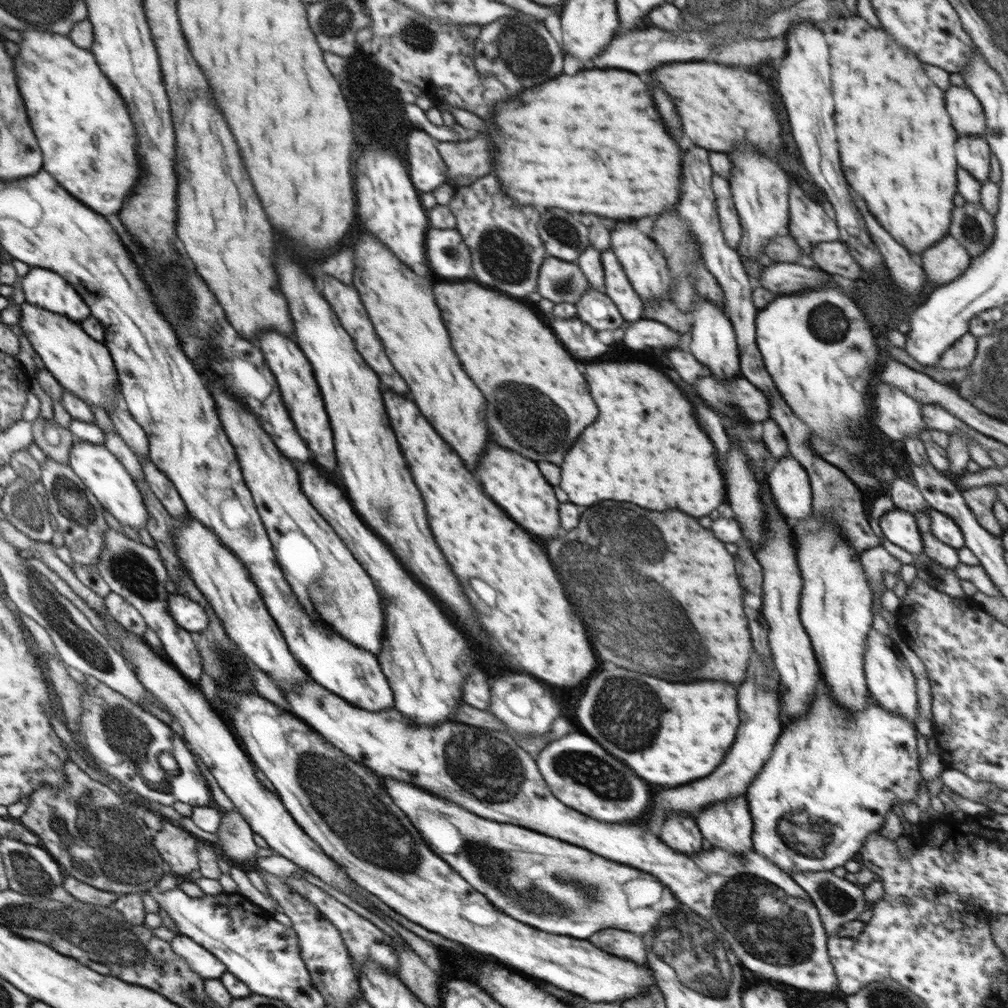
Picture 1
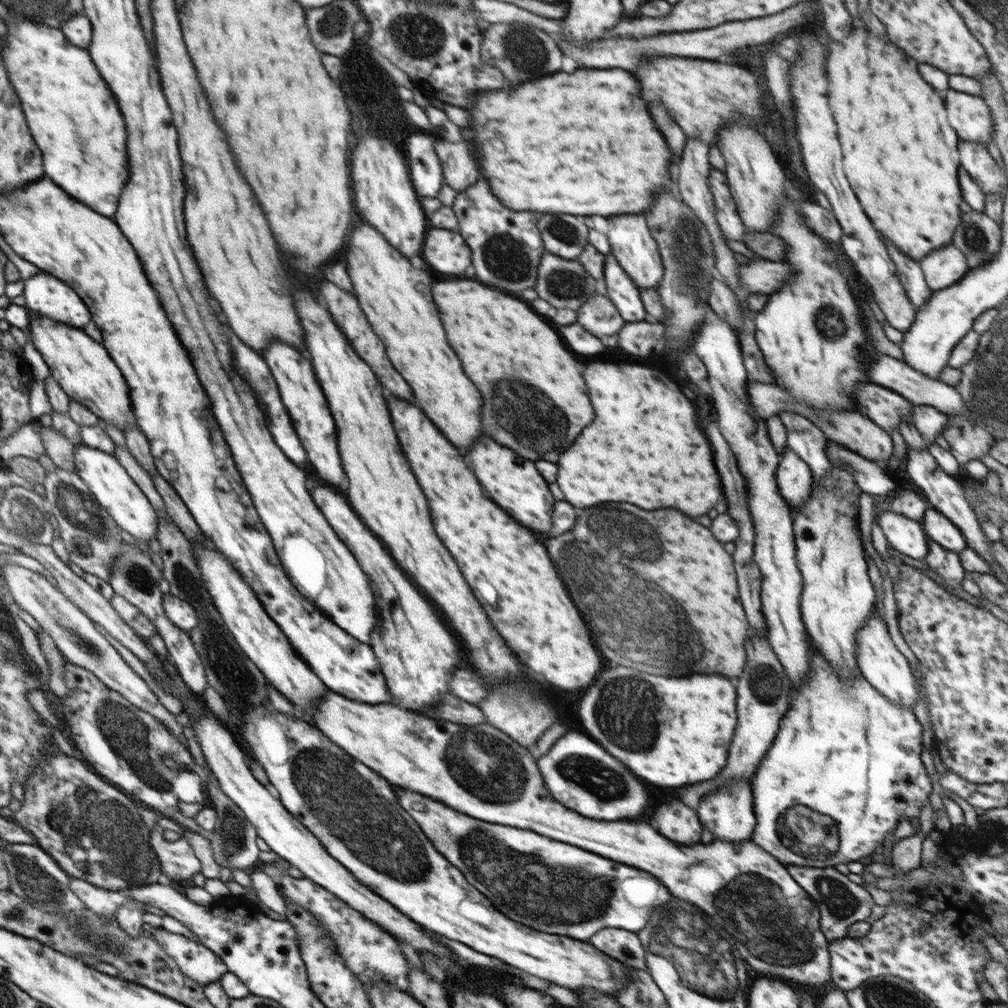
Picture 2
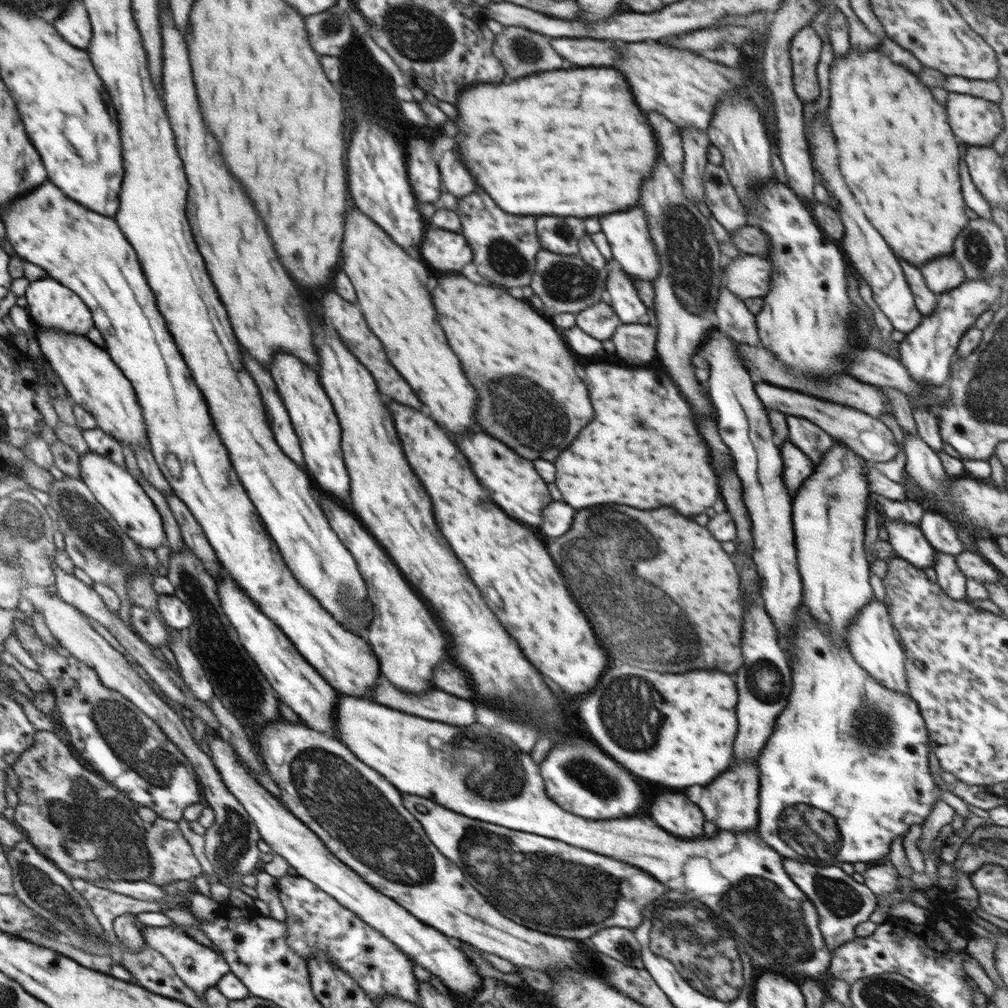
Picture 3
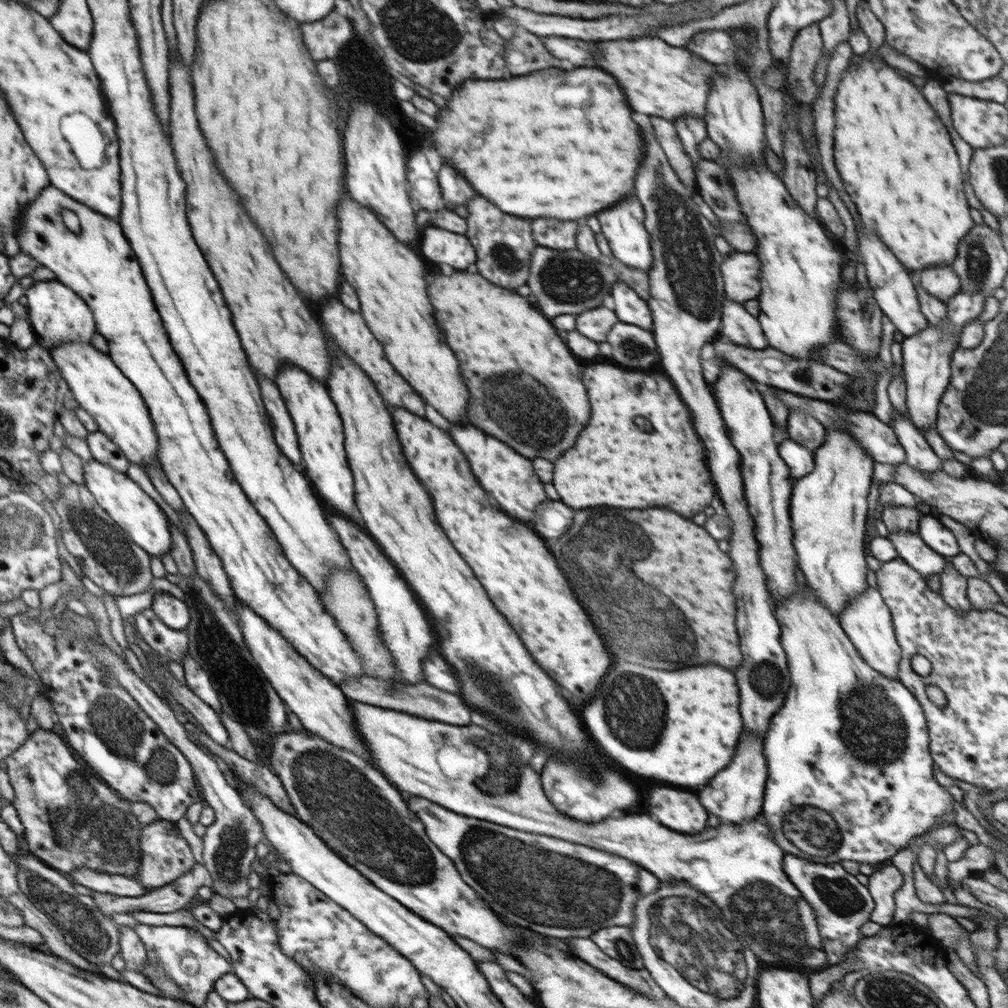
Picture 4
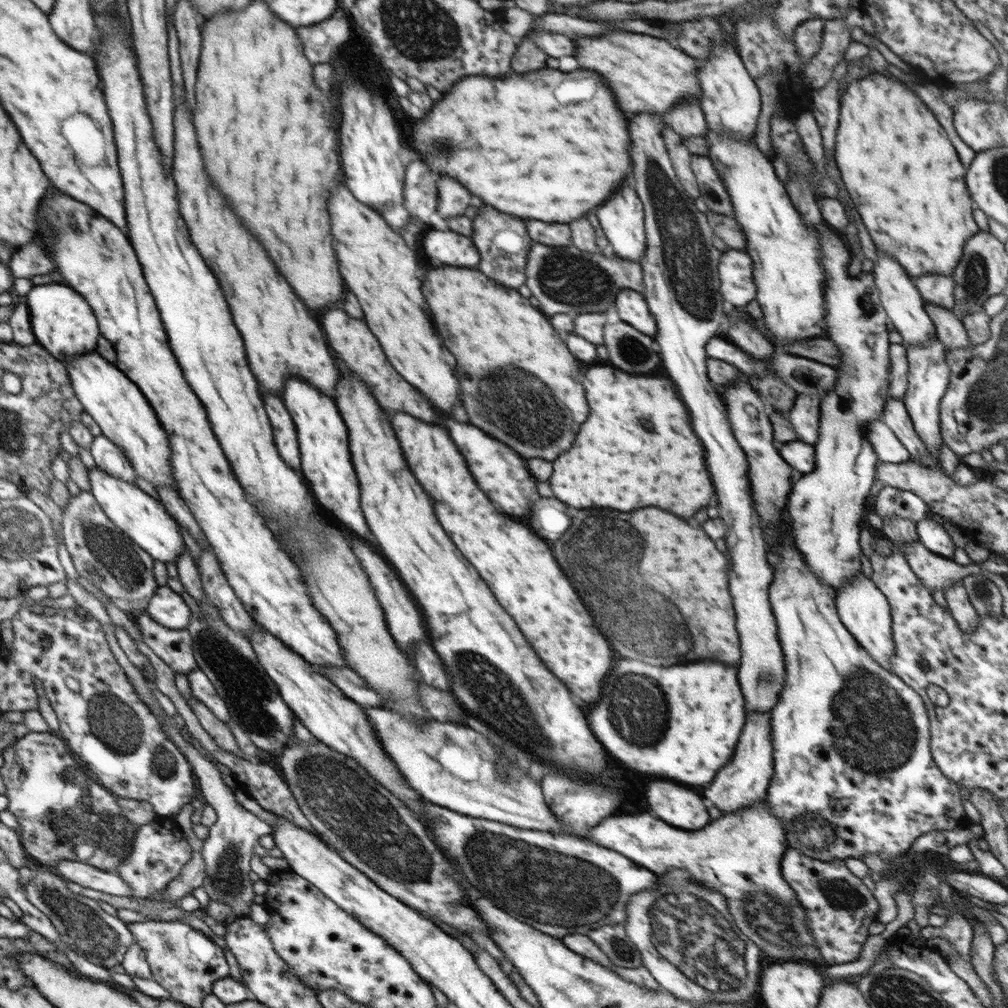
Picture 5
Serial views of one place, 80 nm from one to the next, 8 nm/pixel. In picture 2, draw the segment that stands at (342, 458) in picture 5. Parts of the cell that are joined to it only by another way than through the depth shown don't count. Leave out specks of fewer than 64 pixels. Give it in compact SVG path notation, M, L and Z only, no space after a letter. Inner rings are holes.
M274 342L268 350L262 350L262 354L278 384L281 401L284 402L286 410L290 412L294 430L307 452L307 464L322 478L322 483L326 482L332 488L342 486L345 489L346 478L345 472L342 470L334 418L330 414L329 404L322 394L322 387L312 364L306 360L306 356L302 358L294 348L290 348L288 344L282 344L282 342Z

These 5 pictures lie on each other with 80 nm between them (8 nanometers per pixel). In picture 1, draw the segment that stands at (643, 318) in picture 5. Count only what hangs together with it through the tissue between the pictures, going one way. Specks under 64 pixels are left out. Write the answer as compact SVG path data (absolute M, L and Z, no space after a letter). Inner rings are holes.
M611 248L601 252L601 261L608 298L617 306L625 320L631 323L639 321L644 317L644 304Z

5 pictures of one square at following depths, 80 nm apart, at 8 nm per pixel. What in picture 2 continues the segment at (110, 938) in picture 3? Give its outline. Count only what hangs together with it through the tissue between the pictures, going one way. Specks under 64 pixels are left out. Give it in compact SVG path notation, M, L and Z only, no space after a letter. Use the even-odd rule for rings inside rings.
M73 878L70 890L79 896L86 908L100 916L114 917L116 911L124 906L131 897L121 891L109 891L82 879Z

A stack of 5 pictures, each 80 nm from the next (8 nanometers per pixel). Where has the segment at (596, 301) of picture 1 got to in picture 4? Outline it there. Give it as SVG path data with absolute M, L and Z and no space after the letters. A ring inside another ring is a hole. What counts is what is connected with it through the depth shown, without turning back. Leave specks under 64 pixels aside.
M603 305L600 308L594 308L594 310L581 312L578 318L575 317L576 330L594 342L604 342L608 330L618 321L617 314Z

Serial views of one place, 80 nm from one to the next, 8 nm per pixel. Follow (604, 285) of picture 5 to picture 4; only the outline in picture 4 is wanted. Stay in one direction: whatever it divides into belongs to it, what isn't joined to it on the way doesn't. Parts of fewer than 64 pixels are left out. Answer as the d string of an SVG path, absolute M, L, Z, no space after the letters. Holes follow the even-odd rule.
M536 245L530 261L530 276L528 286L532 294L538 298L540 310L546 316L558 316L558 314L580 314L584 310L592 310L602 305L606 294L611 294L614 284L623 282L627 284L636 294L647 301L650 298L649 278L642 270L628 268L624 264L611 266L600 264L577 248L564 252Z

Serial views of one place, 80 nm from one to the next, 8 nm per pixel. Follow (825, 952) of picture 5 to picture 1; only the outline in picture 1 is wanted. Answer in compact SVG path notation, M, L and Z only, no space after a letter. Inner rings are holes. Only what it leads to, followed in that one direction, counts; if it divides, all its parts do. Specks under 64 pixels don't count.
M796 871L790 875L794 882L797 882L810 895L812 902L817 906L819 918L830 938L836 937L837 930L840 930L845 922L858 920L858 916L871 906L864 897L864 889L844 877L834 875L832 871Z

